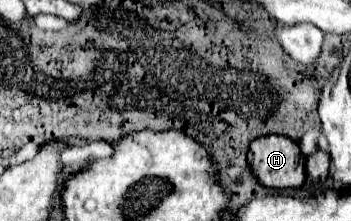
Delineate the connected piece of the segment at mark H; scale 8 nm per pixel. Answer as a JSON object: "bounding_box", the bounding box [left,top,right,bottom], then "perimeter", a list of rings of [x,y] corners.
{"bounding_box":[247,135,305,189],"perimeter":[[[267,135],[255,139],[247,161],[263,187],[295,189],[305,183],[305,159],[289,137]]]}

